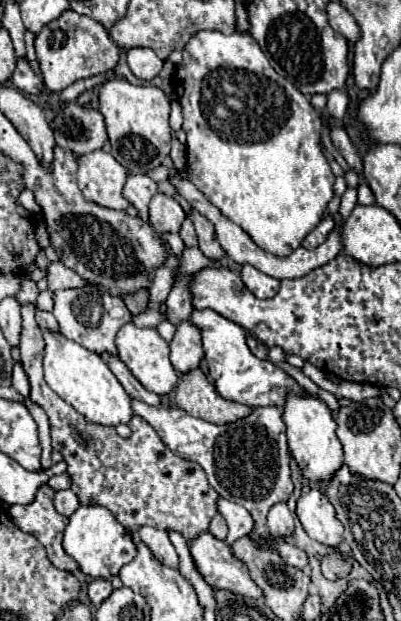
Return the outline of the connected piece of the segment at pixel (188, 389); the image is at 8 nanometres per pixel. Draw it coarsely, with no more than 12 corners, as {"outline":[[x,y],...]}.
{"outline":[[200,368],[176,386],[176,404],[212,424],[236,422],[252,412],[218,396]]}

